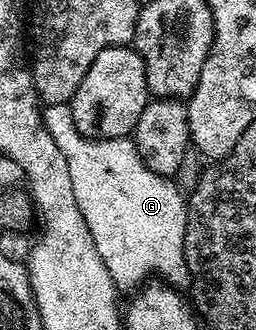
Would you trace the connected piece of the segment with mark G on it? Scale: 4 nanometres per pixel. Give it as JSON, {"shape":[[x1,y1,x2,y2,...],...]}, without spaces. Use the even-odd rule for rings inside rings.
{"shape":[[68,103,45,106,42,109,42,121,68,165,76,205,92,235,96,251,112,275,115,285,126,291,134,286,141,286,148,275,156,275,152,277,160,278,173,288,185,288,189,284,189,273,184,259,187,200,184,195,182,197,174,185,175,182,160,177,149,169,140,159,131,138,113,137,112,140,100,140,84,136,71,117]]}

